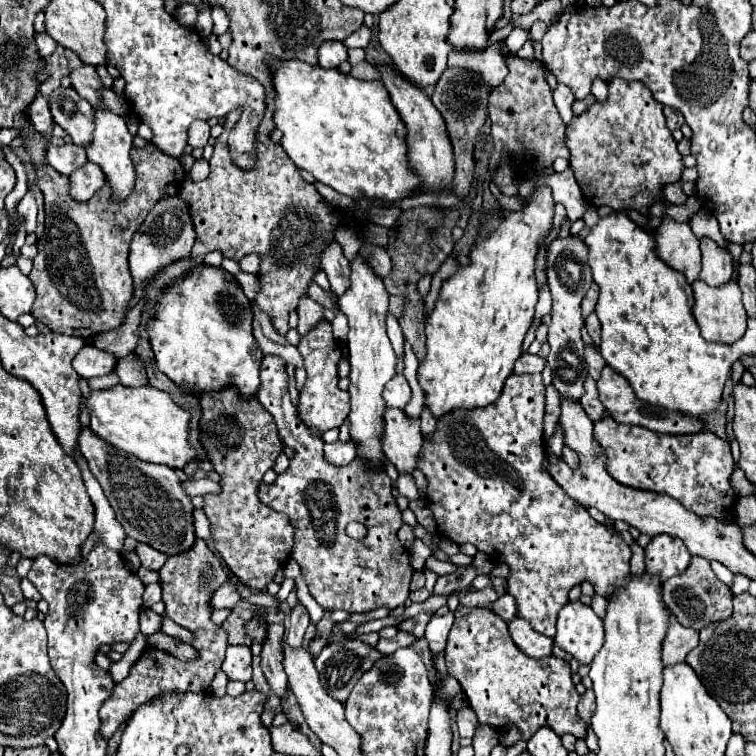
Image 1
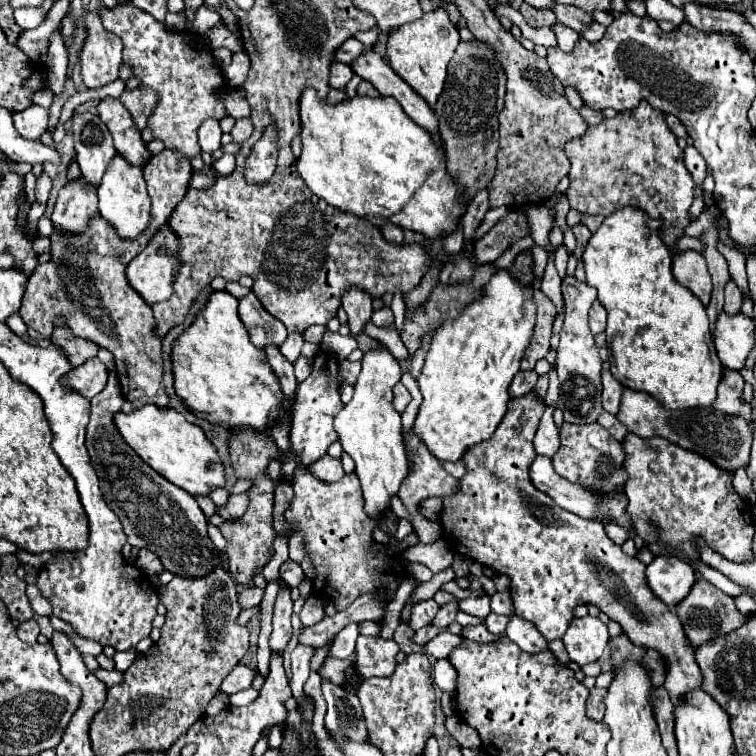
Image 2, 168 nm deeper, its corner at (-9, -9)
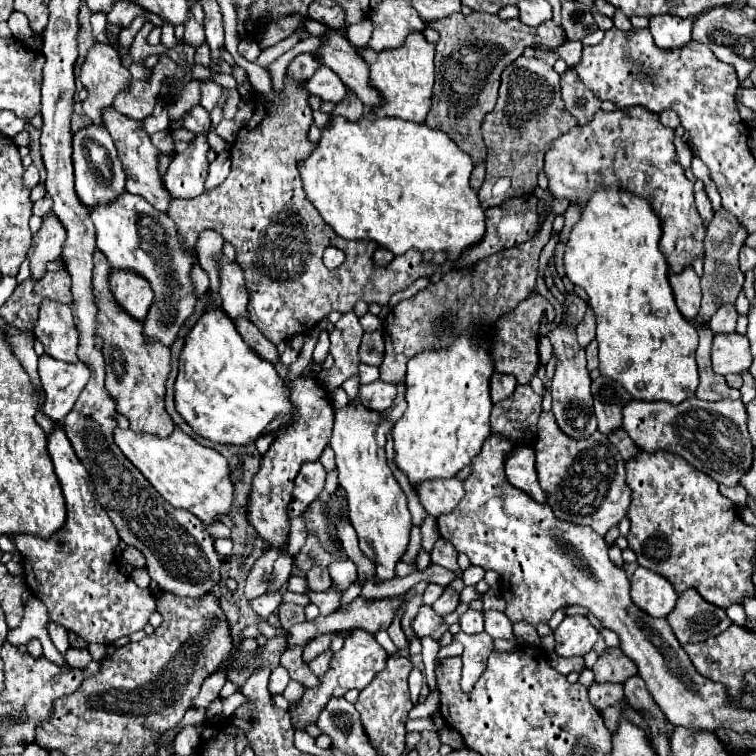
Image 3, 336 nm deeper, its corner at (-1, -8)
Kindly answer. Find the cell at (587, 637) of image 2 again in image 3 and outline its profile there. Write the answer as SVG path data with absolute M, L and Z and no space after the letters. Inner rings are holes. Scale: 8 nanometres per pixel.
M574 615L566 617L560 623L560 627L554 631L554 637L556 637L554 651L562 657L574 657L574 655L586 655L594 647L598 631L590 625L588 617Z

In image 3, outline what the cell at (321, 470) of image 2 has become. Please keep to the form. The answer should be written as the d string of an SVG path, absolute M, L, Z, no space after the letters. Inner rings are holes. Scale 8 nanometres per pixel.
M320 461L306 463L300 467L300 473L294 485L294 497L292 497L292 503L288 505L290 517L304 513L306 507L318 499L320 491L324 489L324 479L326 479L326 471Z

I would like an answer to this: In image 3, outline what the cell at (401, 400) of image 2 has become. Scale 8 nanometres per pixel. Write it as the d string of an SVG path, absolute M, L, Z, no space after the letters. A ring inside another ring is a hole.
M374 381L370 385L360 385L360 401L366 409L370 411L384 411L392 405L394 397L396 397L396 387L384 381Z

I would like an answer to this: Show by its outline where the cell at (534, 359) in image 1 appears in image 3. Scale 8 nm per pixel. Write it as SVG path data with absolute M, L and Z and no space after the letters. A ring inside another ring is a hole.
M492 373L492 377L490 377L490 399L494 403L510 397L510 393L514 393L514 389L516 389L514 377L502 375L502 373Z

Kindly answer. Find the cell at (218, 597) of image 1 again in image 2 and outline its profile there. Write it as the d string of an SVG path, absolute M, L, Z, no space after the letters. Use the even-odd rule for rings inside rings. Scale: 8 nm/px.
M250 586L250 588L246 588L246 590L242 590L242 592L238 594L238 604L240 604L240 608L242 608L242 610L256 608L256 606L260 604L262 596L264 596L264 592L262 592L260 588Z

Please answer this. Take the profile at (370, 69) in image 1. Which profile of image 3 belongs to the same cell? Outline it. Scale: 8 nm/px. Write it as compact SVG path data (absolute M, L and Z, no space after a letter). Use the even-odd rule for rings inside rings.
M348 93L346 99L338 103L330 115L340 115L348 121L358 121L364 115L364 105L362 101L358 101L358 97L354 97L354 93Z

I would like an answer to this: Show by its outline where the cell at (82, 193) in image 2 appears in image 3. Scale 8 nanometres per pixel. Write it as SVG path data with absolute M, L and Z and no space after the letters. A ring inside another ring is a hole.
M54 213L44 217L44 223L38 233L34 233L32 245L26 253L26 259L30 261L30 277L32 281L40 281L42 275L46 273L46 263L48 261L58 261L58 253L62 251L62 241L64 241L66 231L62 225L58 225L58 217Z

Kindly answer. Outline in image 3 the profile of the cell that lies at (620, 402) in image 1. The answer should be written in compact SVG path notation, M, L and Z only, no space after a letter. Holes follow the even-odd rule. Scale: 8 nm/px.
M696 397L686 399L678 405L666 401L630 401L626 405L624 425L622 429L630 435L630 439L638 445L638 449L646 453L668 451L680 455L698 471L706 473L720 485L734 487L740 477L750 469L754 447L746 429L746 405L742 401L700 401Z

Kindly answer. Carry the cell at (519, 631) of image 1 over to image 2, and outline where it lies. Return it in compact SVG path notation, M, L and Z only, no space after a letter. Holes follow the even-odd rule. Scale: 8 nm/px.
M510 616L510 626L506 628L506 636L528 654L538 654L538 652L548 650L546 638L542 638L538 628L532 626L530 622L526 622L524 618Z

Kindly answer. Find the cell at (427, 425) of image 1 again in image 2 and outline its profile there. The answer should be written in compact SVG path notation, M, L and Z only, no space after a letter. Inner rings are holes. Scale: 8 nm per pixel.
M440 460L440 464L442 464L442 468L444 468L450 476L454 476L454 478L462 478L464 472L466 472L466 468L464 468L462 462L446 462L446 460Z

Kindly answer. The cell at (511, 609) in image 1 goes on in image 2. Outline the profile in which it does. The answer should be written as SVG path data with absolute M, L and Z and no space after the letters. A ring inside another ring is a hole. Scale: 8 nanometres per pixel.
M488 614L488 616L486 616L486 628L488 628L492 634L504 634L508 622L510 622L508 616L498 616L498 614Z

